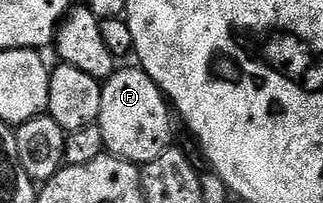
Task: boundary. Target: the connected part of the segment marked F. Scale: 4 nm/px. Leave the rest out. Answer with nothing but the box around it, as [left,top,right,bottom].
[96,66,174,166]

